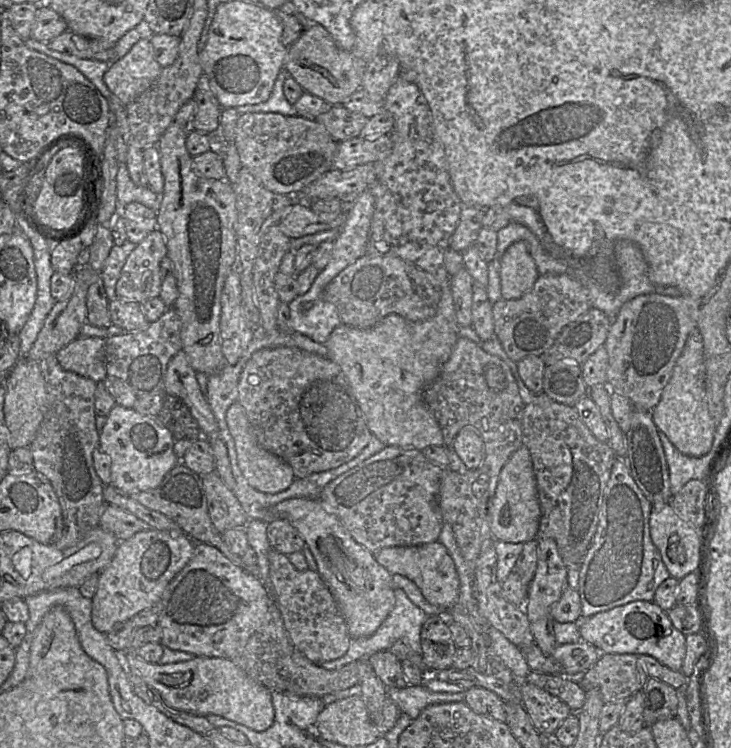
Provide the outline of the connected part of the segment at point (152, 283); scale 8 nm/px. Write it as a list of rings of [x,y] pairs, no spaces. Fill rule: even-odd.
[[[157,228],[129,254],[115,287],[116,298],[138,303],[158,297],[161,289],[161,261],[167,255],[164,235]]]

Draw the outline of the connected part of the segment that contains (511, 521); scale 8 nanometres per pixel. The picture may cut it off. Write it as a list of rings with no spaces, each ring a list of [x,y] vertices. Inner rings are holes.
[[[521,445],[502,467],[495,492],[488,505],[488,522],[494,539],[525,543],[537,538],[541,517],[536,479],[529,450]]]

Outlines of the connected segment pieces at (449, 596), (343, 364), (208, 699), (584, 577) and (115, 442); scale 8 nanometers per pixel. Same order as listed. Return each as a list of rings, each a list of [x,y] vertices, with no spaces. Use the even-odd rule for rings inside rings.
[[[439,541],[417,546],[384,547],[372,552],[375,560],[391,575],[399,574],[413,581],[424,598],[432,605],[447,610],[447,618],[462,626],[471,639],[471,650],[474,655],[471,666],[478,672],[488,672],[488,638],[481,633],[471,620],[463,606],[459,606],[460,581],[453,559],[447,548]]]
[[[449,276],[449,281],[442,282],[442,297],[438,305],[437,313],[434,317],[426,321],[412,322],[398,314],[391,313],[385,316],[378,324],[367,329],[359,329],[341,323],[331,332],[329,338],[324,343],[324,346],[327,348],[328,351],[328,357],[340,366],[348,384],[350,385],[352,393],[365,416],[366,425],[369,431],[374,436],[376,436],[385,446],[415,448],[422,451],[425,447],[430,445],[444,445],[445,442],[443,440],[441,429],[436,422],[434,416],[423,401],[422,394],[424,389],[438,376],[443,365],[449,360],[452,349],[456,343],[458,331],[460,328],[462,327],[460,327],[456,321]]]
[[[135,650],[116,651],[126,672],[140,676],[146,685],[156,690],[171,707],[198,716],[217,715],[242,724],[256,732],[267,730],[274,722],[271,691],[251,678],[232,660],[194,657],[172,664],[153,664],[144,661]]]
[[[617,457],[602,496],[596,531],[579,571],[577,590],[585,618],[631,601],[653,601],[657,587],[670,577],[650,537],[651,510],[652,504],[632,478],[627,460]]]
[[[115,404],[99,432],[99,446],[111,459],[111,486],[129,495],[157,488],[164,476],[179,463],[173,445],[175,440],[157,416],[140,414],[133,408]]]

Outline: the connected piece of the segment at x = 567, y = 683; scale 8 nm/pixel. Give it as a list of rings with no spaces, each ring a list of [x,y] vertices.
[[[529,671],[524,679],[564,701],[571,711],[578,712],[585,702],[584,689],[565,675]]]

